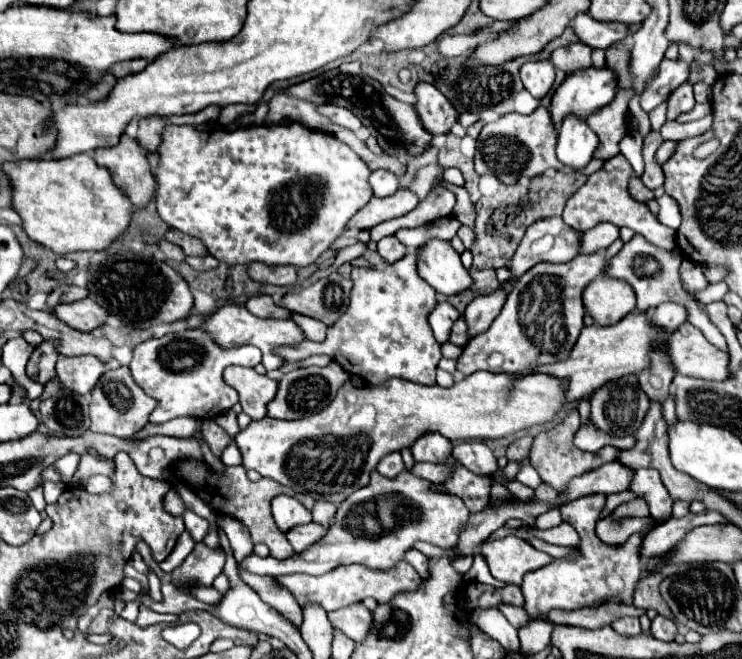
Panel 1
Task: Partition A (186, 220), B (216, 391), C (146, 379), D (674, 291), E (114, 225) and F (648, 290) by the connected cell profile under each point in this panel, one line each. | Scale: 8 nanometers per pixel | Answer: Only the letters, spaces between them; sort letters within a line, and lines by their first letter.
A
B C
D F
E

